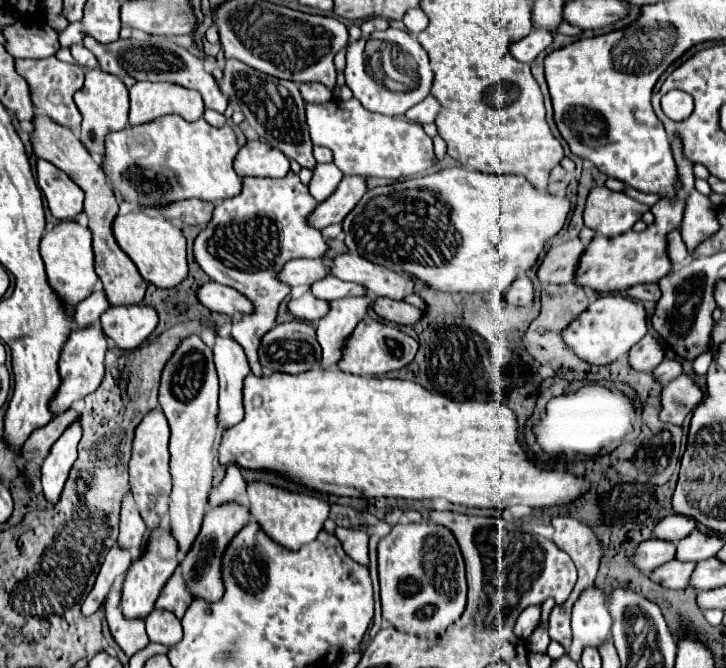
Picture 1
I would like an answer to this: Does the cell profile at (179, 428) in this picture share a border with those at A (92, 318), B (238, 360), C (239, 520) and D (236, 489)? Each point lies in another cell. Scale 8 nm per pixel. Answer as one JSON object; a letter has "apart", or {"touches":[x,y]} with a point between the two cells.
{"A":"apart","B":{"touches":[218,389]},"C":{"touches":[197,535]},"D":{"touches":[208,496]}}

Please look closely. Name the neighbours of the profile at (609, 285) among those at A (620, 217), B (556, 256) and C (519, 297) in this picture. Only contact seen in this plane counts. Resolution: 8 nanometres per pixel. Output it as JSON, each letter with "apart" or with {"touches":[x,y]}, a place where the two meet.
{"A":{"touches":[613,235]},"B":{"touches":[576,263]},"C":"apart"}

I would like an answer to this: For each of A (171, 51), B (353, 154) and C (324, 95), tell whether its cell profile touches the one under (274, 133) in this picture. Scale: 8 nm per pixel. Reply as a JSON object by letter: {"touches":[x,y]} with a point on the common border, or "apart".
{"A":{"touches":[223,93]},"B":{"touches":[307,125]},"C":{"touches":[301,94]}}

